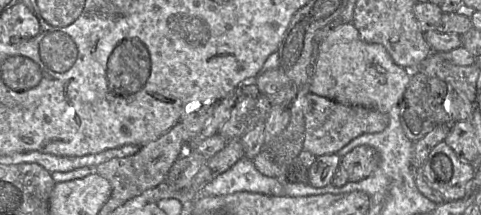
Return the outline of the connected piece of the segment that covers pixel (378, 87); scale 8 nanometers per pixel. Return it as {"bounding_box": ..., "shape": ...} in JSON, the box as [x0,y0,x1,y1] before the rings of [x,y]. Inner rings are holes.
{"bounding_box":[309,23,411,114],"shape":[[[344,23],[323,40],[309,91],[345,105],[387,114],[404,99],[410,80],[411,71],[397,65],[384,46],[362,41],[356,27],[352,23]]]}

